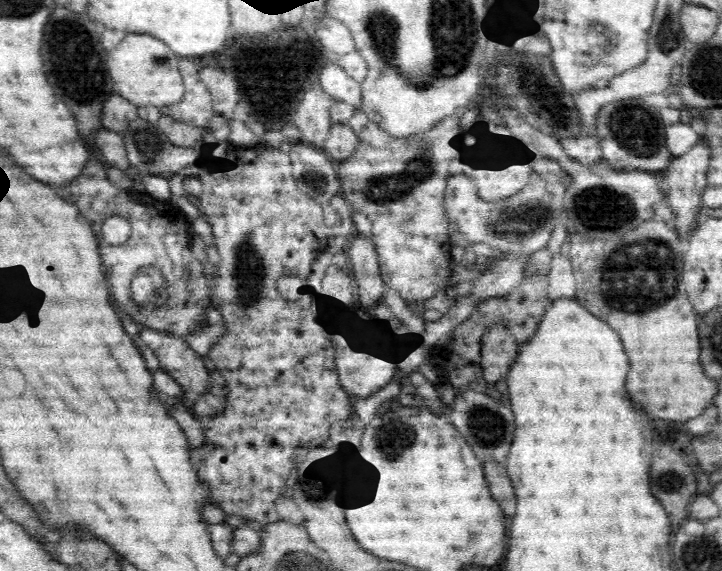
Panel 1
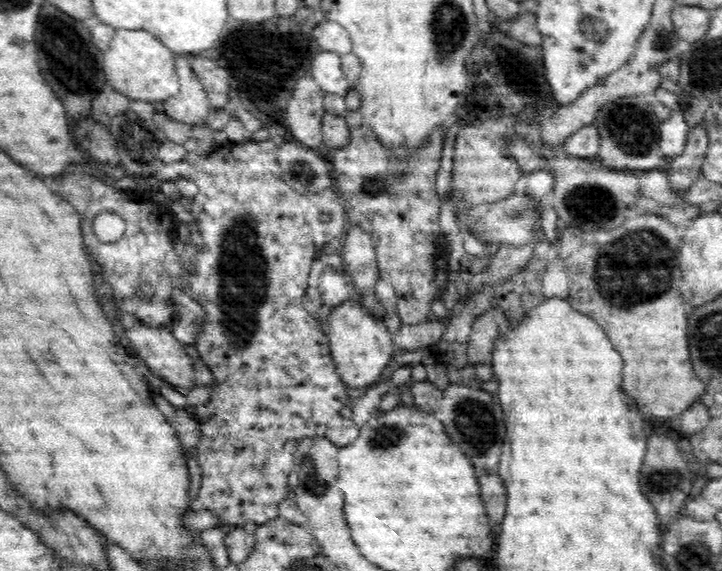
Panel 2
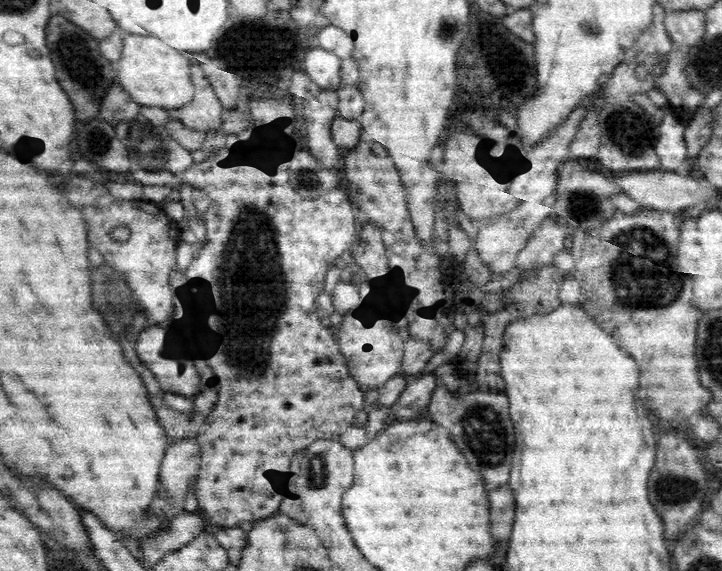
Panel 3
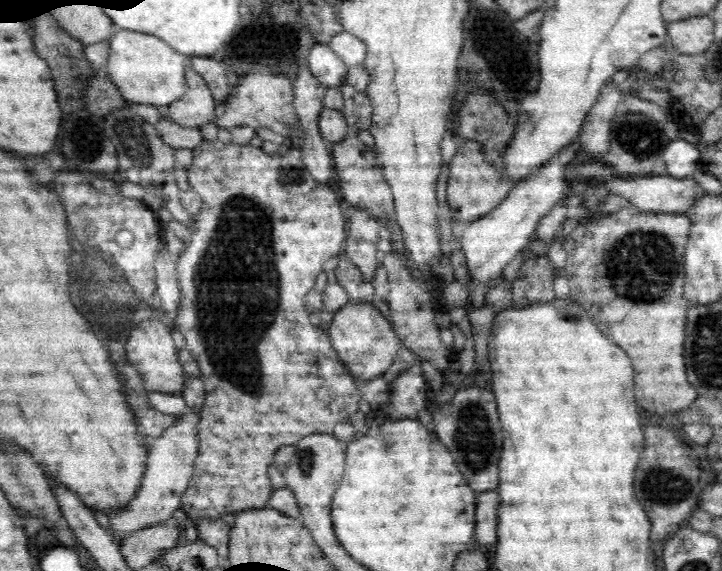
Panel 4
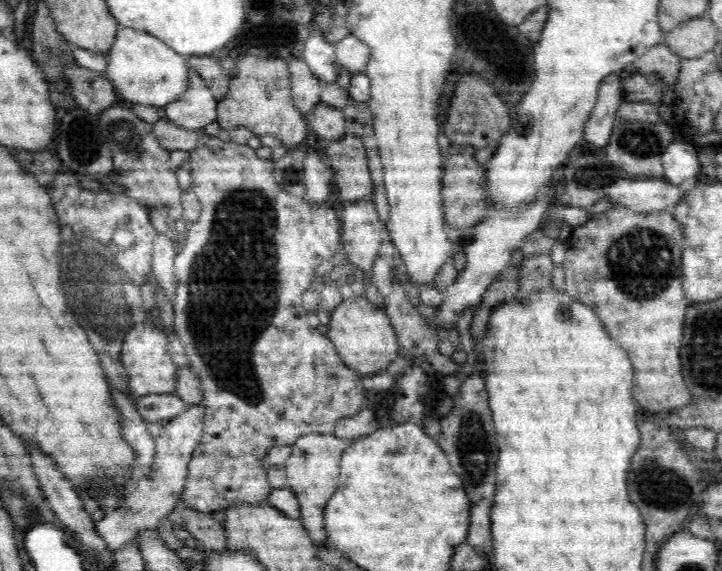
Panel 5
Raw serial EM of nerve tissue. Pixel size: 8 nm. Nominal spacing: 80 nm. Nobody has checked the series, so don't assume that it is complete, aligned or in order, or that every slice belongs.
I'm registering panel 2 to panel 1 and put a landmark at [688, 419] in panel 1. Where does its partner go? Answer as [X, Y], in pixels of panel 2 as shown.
[683, 415]

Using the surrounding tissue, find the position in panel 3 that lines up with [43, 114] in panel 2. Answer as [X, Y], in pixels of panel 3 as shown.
[56, 121]

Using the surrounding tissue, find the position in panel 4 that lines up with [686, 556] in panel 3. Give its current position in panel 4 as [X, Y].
[678, 553]

